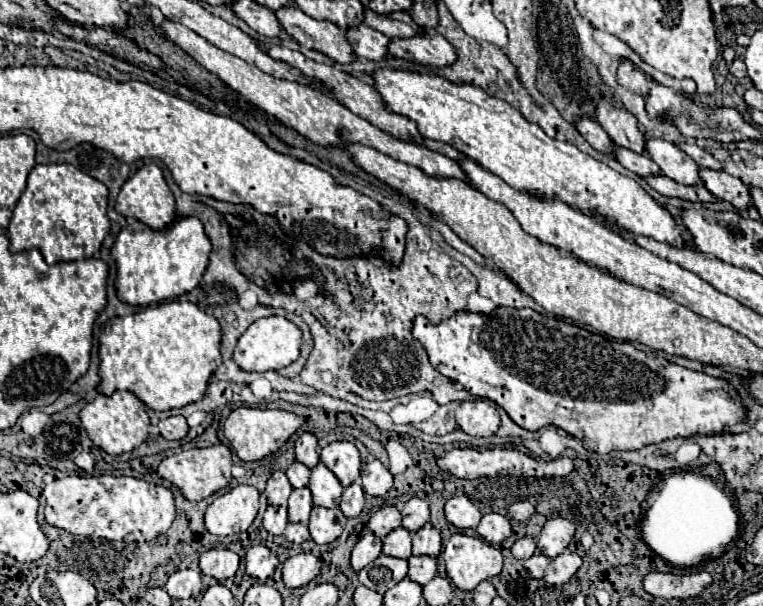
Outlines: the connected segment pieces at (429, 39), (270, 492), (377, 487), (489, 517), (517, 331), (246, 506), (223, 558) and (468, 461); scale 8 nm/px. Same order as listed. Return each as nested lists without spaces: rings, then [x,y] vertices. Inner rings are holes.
[[[417,34],[413,38],[395,38],[389,42],[389,52],[407,62],[445,68],[457,60],[453,46],[439,34]]]
[[[273,472],[271,478],[267,480],[267,488],[265,488],[265,496],[267,496],[267,502],[271,506],[287,506],[287,498],[291,494],[293,486],[289,484],[285,472]]]
[[[367,460],[361,468],[361,488],[369,496],[385,496],[393,486],[391,472],[379,460]]]
[[[493,512],[485,514],[475,530],[489,544],[499,544],[499,542],[503,542],[505,538],[511,536],[509,520],[505,516],[501,516],[501,514],[493,514]]]
[[[501,306],[501,308],[495,308],[491,314],[471,314],[471,312],[455,312],[451,314],[449,318],[441,320],[439,324],[431,324],[425,316],[417,314],[415,320],[413,320],[413,328],[411,328],[411,334],[415,340],[421,342],[421,346],[425,348],[427,356],[429,356],[429,362],[431,366],[443,374],[445,378],[449,378],[451,382],[457,382],[461,384],[469,394],[473,396],[479,396],[479,398],[487,398],[495,404],[499,404],[507,414],[509,418],[529,430],[529,432],[535,432],[543,426],[557,426],[561,430],[565,430],[567,434],[575,436],[577,440],[583,442],[583,446],[591,452],[597,452],[597,454],[607,454],[611,450],[639,450],[643,446],[649,446],[649,444],[659,444],[663,440],[669,440],[669,438],[677,438],[677,436],[695,436],[695,434],[709,434],[709,432],[723,432],[723,428],[727,424],[737,424],[745,418],[745,408],[741,404],[741,398],[735,394],[733,386],[723,380],[723,378],[713,378],[705,372],[693,372],[693,370],[687,370],[683,366],[677,366],[677,364],[671,364],[667,362],[665,358],[653,354],[653,352],[641,352],[637,350],[631,342],[617,342],[617,340],[607,340],[605,336],[601,334],[593,334],[585,328],[579,328],[575,324],[567,324],[559,318],[547,318],[547,316],[541,316],[539,312],[531,310],[531,308],[509,308],[509,306]]]
[[[235,486],[217,496],[205,512],[205,528],[215,536],[245,532],[259,510],[259,492],[253,486]]]
[[[213,548],[201,554],[199,568],[205,576],[211,576],[219,582],[235,576],[239,566],[239,556],[227,548]]]
[[[493,448],[493,450],[449,450],[443,456],[437,456],[437,466],[441,470],[451,472],[457,478],[481,478],[481,476],[535,476],[535,478],[545,478],[545,476],[567,476],[573,472],[573,462],[569,458],[557,458],[557,460],[537,460],[531,458],[515,448]]]

